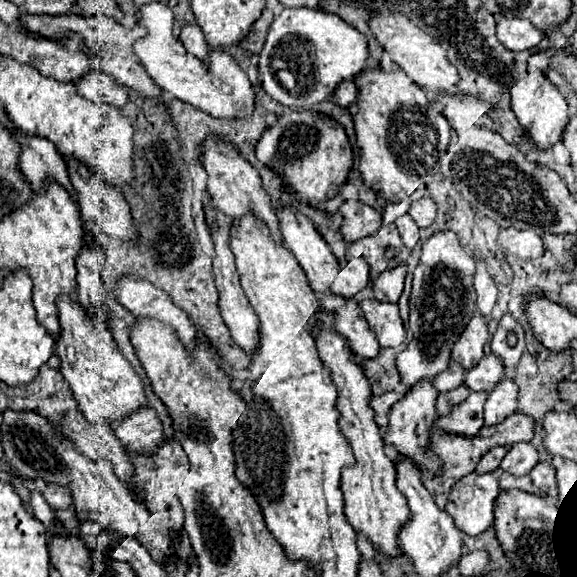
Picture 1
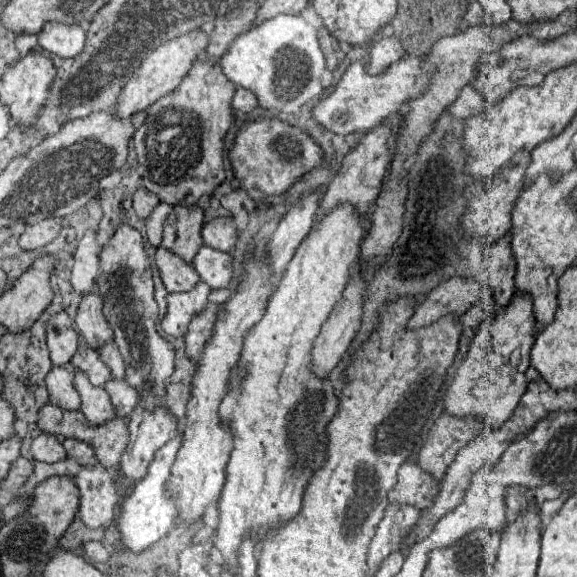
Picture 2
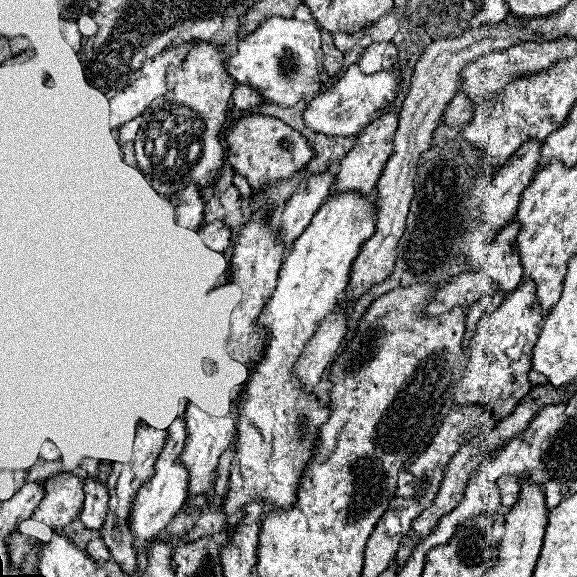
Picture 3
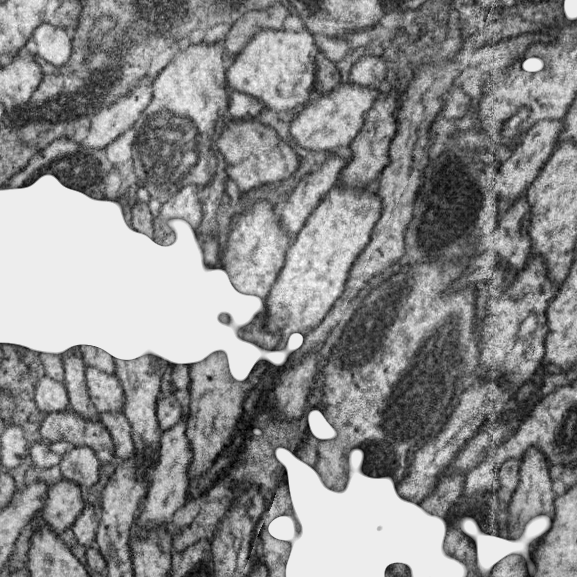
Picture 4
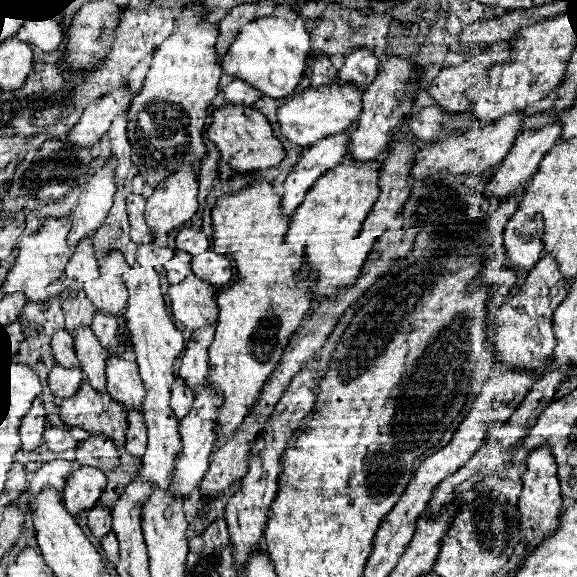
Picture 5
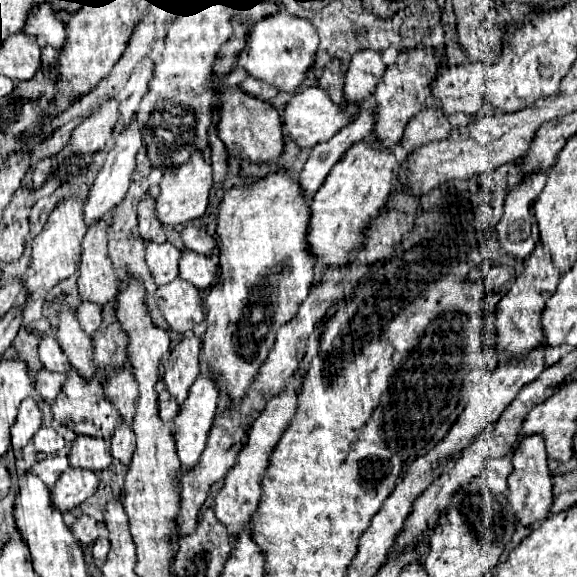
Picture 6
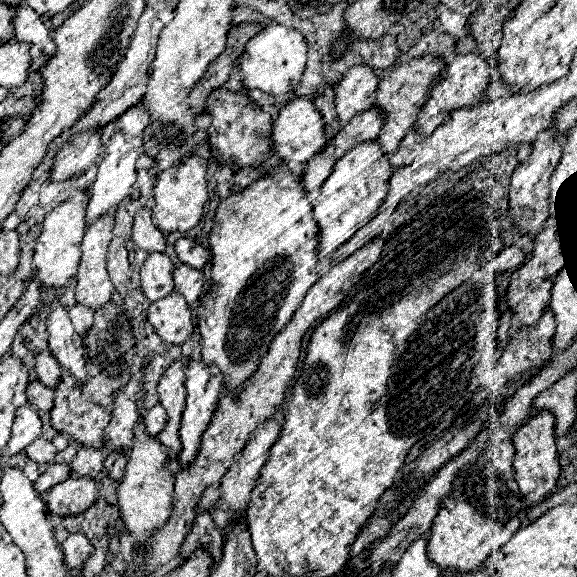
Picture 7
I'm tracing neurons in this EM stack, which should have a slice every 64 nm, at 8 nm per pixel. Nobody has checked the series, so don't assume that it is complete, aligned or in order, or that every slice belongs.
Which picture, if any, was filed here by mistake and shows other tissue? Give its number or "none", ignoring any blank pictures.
none

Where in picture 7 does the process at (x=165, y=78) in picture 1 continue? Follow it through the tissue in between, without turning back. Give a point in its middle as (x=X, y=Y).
(x=298, y=134)

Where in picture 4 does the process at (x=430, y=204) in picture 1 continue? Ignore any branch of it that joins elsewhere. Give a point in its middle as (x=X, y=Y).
(x=142, y=218)

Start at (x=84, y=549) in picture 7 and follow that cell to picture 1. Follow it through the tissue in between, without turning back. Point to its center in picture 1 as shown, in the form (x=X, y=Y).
(x=471, y=503)

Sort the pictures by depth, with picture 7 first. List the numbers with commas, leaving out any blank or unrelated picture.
7, 6, 5, 4, 3, 2, 1

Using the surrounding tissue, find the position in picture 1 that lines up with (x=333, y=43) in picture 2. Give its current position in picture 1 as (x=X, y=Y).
(x=252, y=33)

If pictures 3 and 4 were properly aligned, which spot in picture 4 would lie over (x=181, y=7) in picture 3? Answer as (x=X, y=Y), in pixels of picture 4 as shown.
(x=176, y=18)

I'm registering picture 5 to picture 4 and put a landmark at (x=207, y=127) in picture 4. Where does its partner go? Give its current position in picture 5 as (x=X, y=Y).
(x=201, y=118)

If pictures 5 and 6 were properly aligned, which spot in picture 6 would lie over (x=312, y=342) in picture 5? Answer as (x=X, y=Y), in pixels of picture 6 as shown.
(x=301, y=344)

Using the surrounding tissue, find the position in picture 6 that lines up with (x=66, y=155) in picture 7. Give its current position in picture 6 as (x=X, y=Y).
(x=71, y=143)

